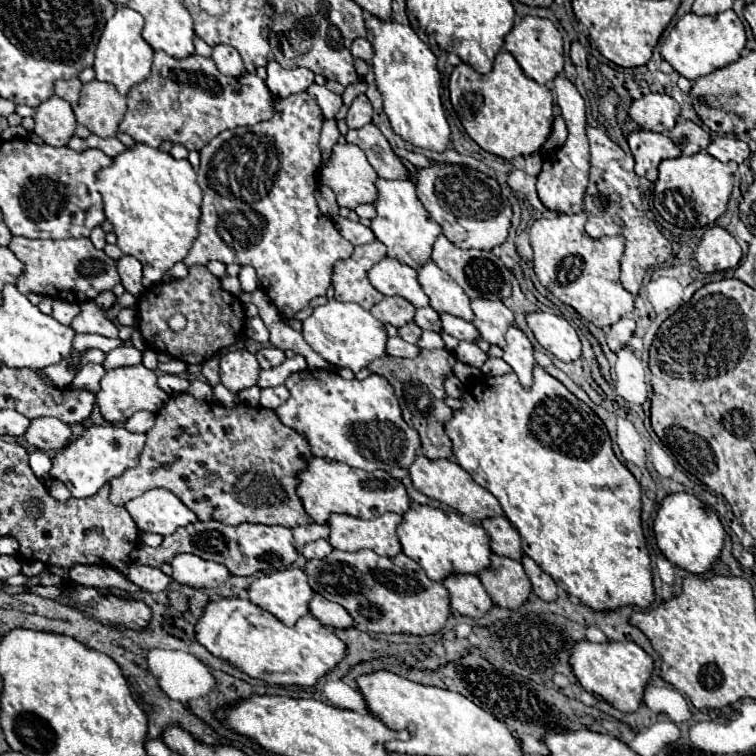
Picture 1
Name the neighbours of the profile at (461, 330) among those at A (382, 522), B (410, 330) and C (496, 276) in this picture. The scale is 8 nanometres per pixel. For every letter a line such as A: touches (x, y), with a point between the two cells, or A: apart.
A: apart
B: apart
C: apart

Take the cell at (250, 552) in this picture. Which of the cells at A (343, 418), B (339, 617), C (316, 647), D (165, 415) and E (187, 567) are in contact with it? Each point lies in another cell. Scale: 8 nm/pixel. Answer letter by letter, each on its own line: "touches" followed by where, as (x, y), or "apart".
A: apart
B: apart
C: apart
D: touches (244, 522)
E: touches (205, 559)

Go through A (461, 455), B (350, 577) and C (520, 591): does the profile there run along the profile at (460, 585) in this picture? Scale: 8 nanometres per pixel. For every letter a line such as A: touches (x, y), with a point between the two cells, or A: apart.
A: apart
B: touches (448, 596)
C: touches (485, 590)

